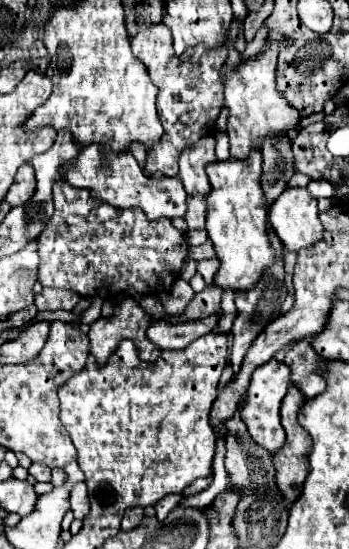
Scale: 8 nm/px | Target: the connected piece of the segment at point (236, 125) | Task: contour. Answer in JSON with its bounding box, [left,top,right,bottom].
[224,46,300,160]

